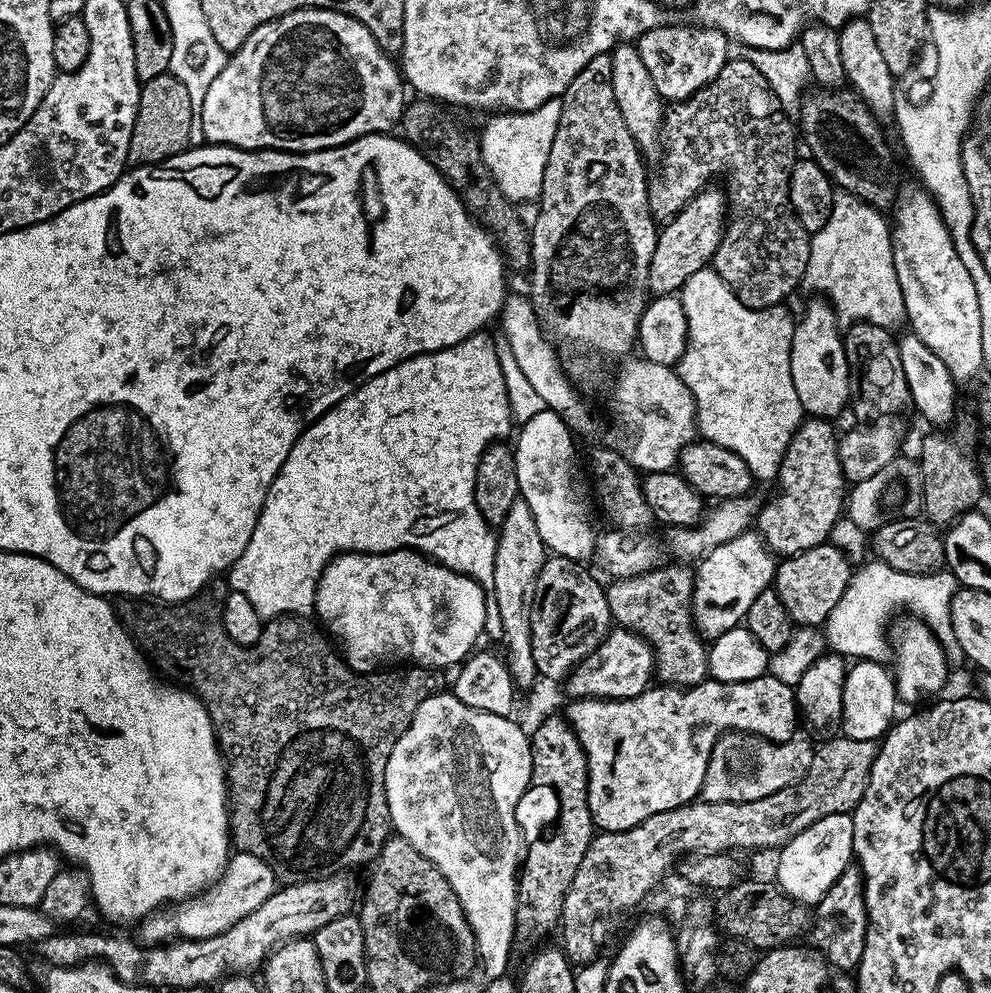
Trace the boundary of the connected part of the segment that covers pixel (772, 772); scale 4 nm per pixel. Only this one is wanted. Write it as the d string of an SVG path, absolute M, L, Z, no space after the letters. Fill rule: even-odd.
M755 732L722 733L710 754L710 766L706 766L703 799L710 802L754 802L801 780L806 770L810 770L814 748L800 739L793 738L779 744Z

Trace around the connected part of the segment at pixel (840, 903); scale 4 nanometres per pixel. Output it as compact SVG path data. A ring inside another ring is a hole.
M850 866L826 890L819 904L814 908L815 916L810 924L810 941L813 949L819 950L824 959L836 968L854 970L860 965L862 950L866 946L868 911L864 897L864 874L859 867ZM817 912L817 916L816 916Z

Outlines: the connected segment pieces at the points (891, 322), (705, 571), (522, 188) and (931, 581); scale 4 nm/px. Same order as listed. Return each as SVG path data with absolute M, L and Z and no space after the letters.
M837 189L832 196L831 214L830 218L827 219L826 226L824 226L822 230L811 235L810 258L807 259L806 274L804 275L802 286L804 290L808 289L816 292L814 294L824 294L820 292L827 292L827 294L830 295L830 297L828 297L829 303L832 304L837 323L840 324L841 327L847 328L852 324L868 323L882 326L890 330L895 328L894 326L898 325L900 322L902 324L905 321L905 301L903 300L903 294L894 264L891 225L887 217L885 220L883 216L885 215L879 209L873 207L872 204L866 203L864 200L859 199L856 195L852 195L844 189Z
M752 530L738 538L730 538L730 542L722 542L722 546L703 556L694 568L696 585L692 591L692 621L705 641L716 640L726 634L726 630L744 624L744 615L750 610L754 598L758 598L762 590L773 587L777 563L774 553Z
M559 99L542 102L529 112L506 112L491 115L484 133L479 133L480 153L502 194L513 202L539 201L542 190L542 174L546 170L546 158L550 158L550 146L554 142L554 130L558 130L558 118L562 118Z
M869 559L853 571L838 606L830 610L822 625L827 647L843 658L884 658L880 656L890 652L890 621L899 608L908 607L936 633L945 649L955 649L950 606L957 587L956 577L948 570L915 576L894 570L881 560Z

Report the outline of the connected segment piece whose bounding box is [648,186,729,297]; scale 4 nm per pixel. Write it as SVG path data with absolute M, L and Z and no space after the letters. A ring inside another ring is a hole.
M707 186L701 189L676 216L659 229L656 249L650 258L648 271L648 290L653 297L679 293L680 287L686 282L686 278L690 278L690 274L698 274L698 270L711 265L714 254L722 242L726 217L729 215L725 189L720 186L714 187Z

